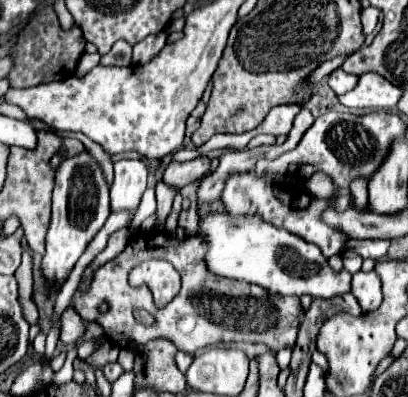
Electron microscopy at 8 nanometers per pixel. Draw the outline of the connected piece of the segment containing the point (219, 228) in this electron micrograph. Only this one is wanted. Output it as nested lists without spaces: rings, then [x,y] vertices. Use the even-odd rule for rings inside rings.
[[[208,214],[202,216],[200,234],[206,236],[210,246],[206,264],[218,276],[258,284],[278,294],[310,294],[332,298],[336,294],[350,292],[352,274],[348,270],[334,272],[316,244],[310,244],[284,228],[268,224],[260,216],[232,218],[230,214]]]

